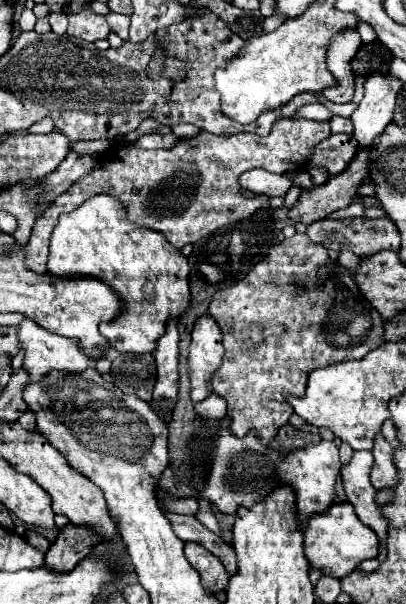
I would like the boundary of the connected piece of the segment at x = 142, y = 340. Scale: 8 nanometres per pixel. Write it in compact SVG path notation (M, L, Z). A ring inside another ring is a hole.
M92 195L76 211L60 215L50 239L48 271L56 277L102 279L120 297L120 315L110 323L100 323L100 333L120 353L154 353L166 323L180 319L192 307L188 259L168 245L164 235L130 223L122 205L110 195Z

